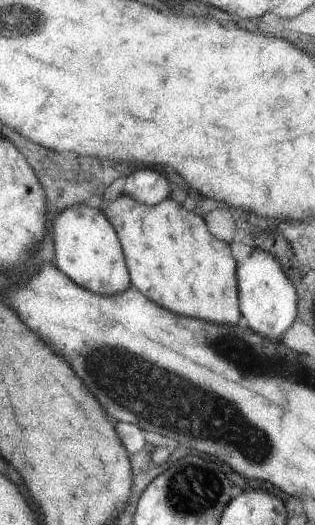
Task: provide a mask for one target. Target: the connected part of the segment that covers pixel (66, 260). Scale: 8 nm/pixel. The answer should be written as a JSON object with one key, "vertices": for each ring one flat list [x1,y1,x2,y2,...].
{"vertices":[[83,203,61,208,52,221,55,265,75,284,98,295,110,295,130,286,130,278,115,229,98,208]]}

